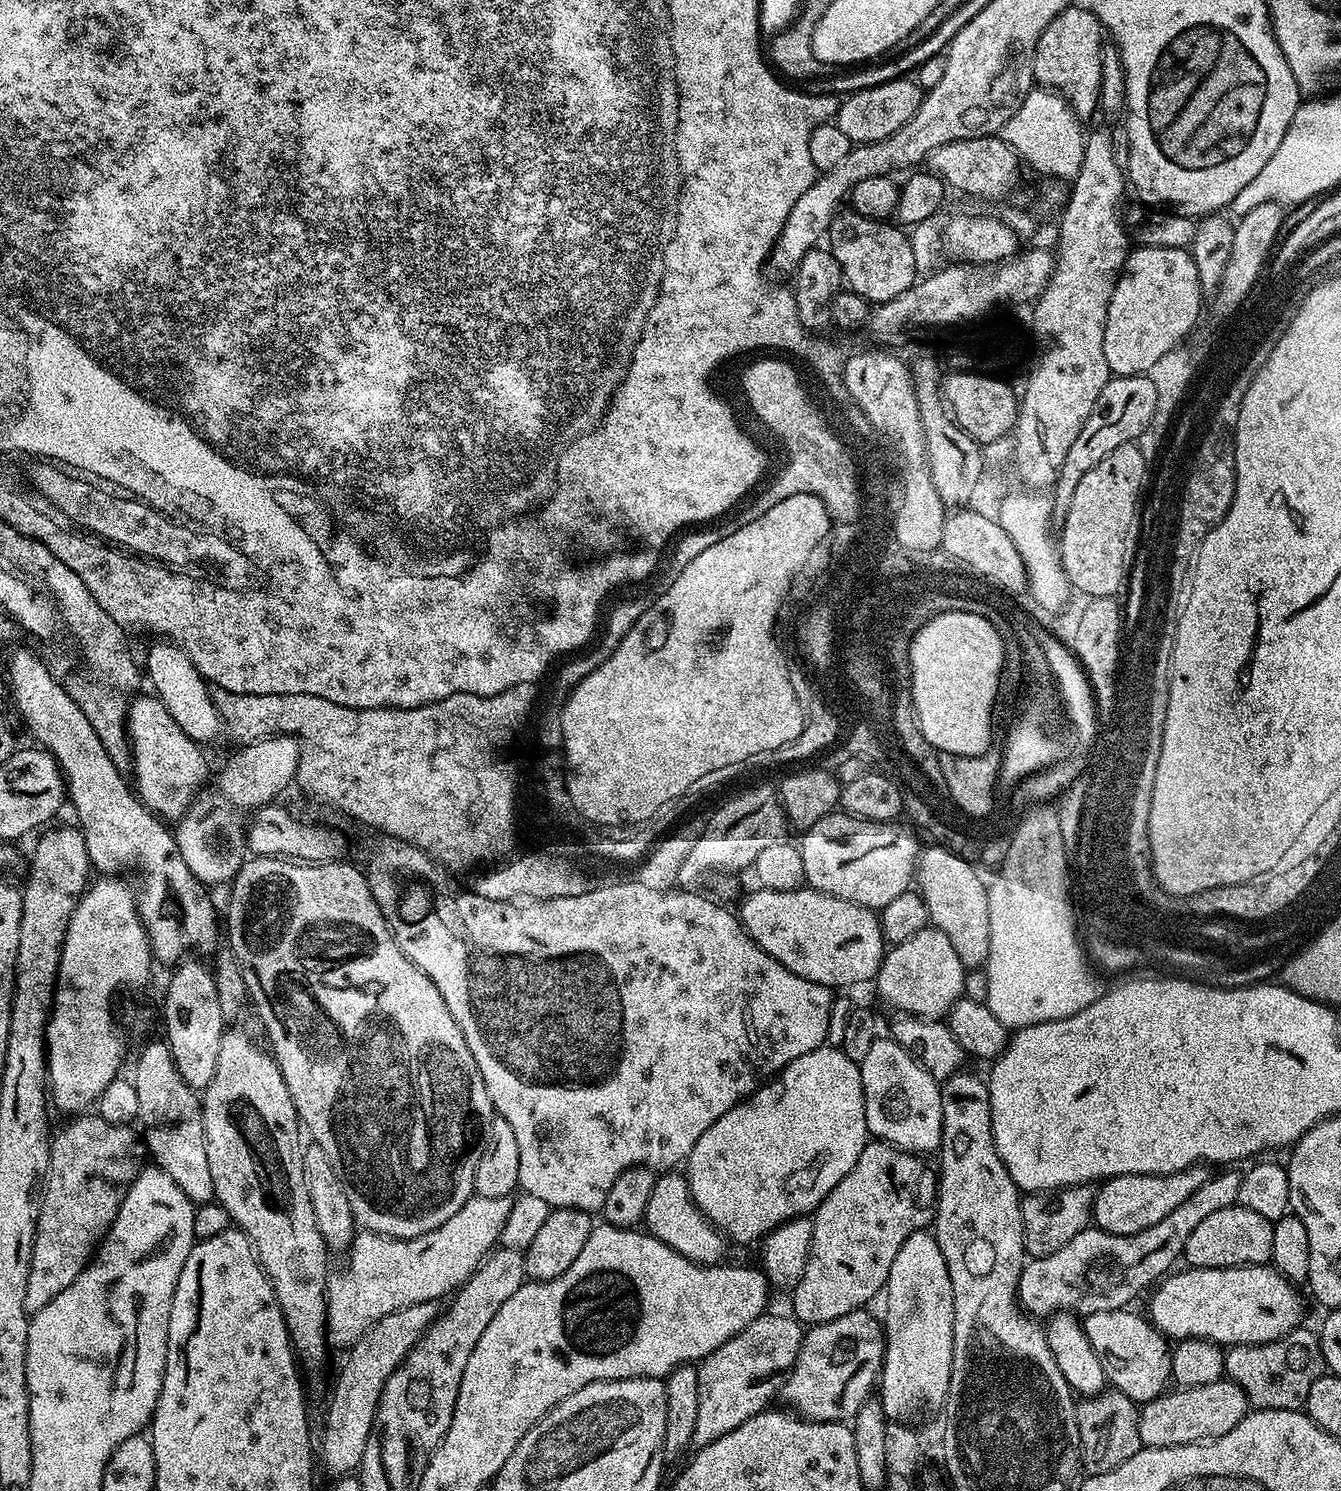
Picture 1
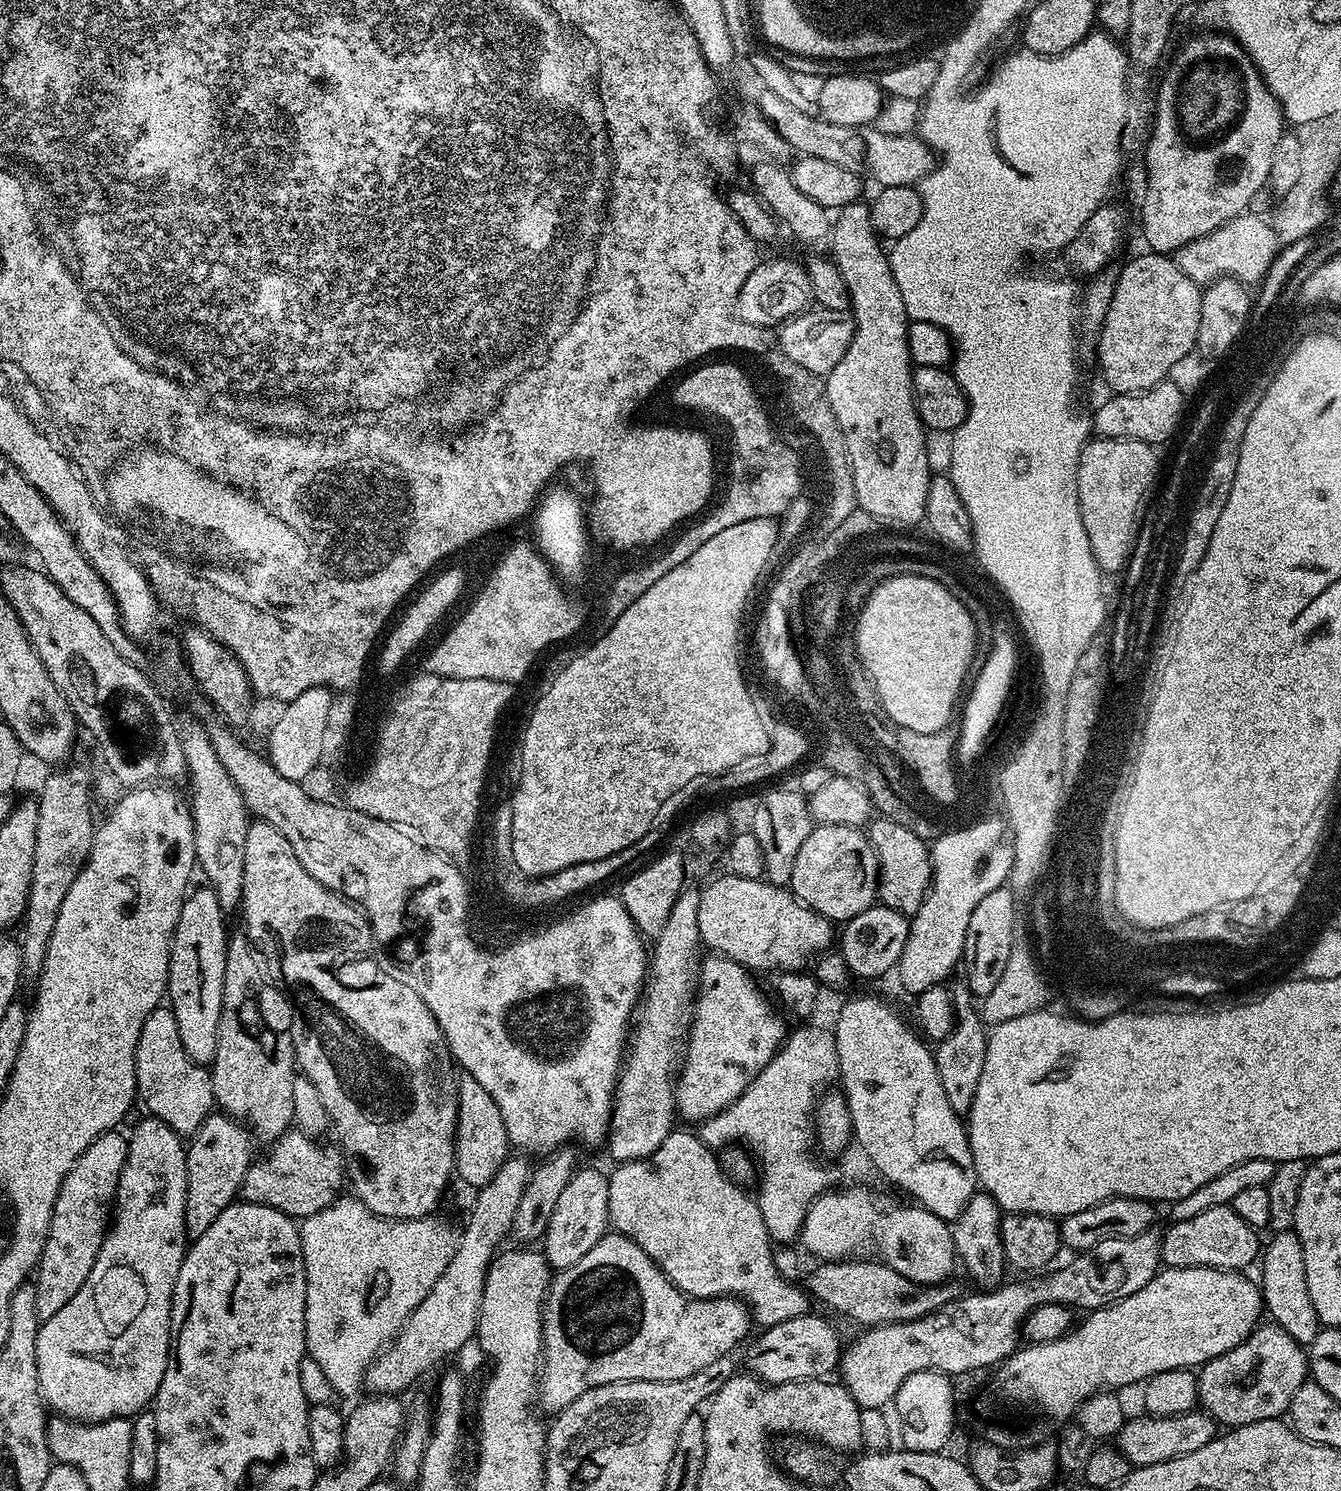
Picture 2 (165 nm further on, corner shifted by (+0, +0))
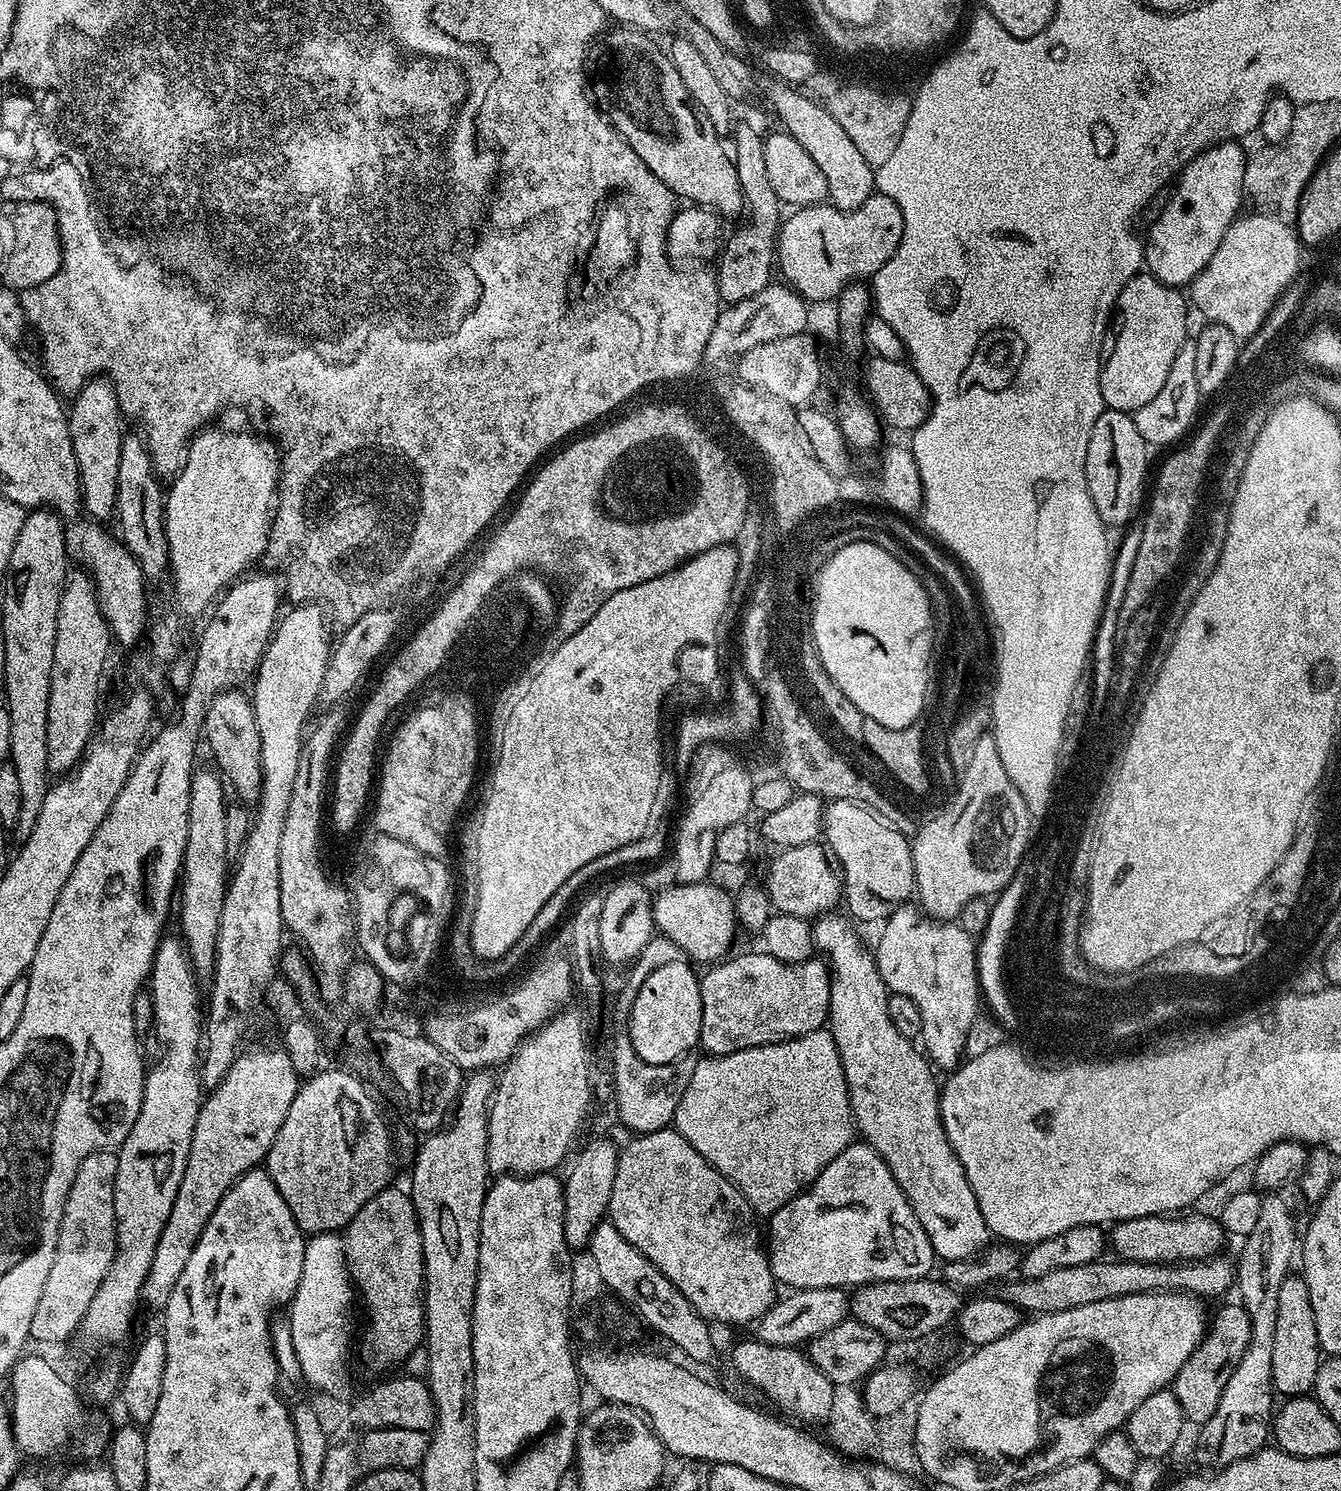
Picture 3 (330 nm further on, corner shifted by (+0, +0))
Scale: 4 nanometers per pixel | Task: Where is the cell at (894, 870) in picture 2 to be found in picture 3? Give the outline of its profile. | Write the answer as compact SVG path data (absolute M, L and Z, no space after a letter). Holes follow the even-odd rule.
M834 800L824 810L823 843L842 873L842 900L860 920L883 922L913 899L916 867L909 837L854 800Z

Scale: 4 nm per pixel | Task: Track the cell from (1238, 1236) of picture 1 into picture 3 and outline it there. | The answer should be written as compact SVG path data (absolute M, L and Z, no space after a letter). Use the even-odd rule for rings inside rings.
M1143 1216L1142 1218L1130 1218L1121 1220L1110 1228L1110 1248L1121 1260L1129 1260L1131 1264L1175 1264L1201 1258L1211 1258L1221 1251L1226 1233L1220 1225L1219 1219L1212 1216L1188 1216L1185 1220L1180 1218L1165 1218L1164 1216Z

